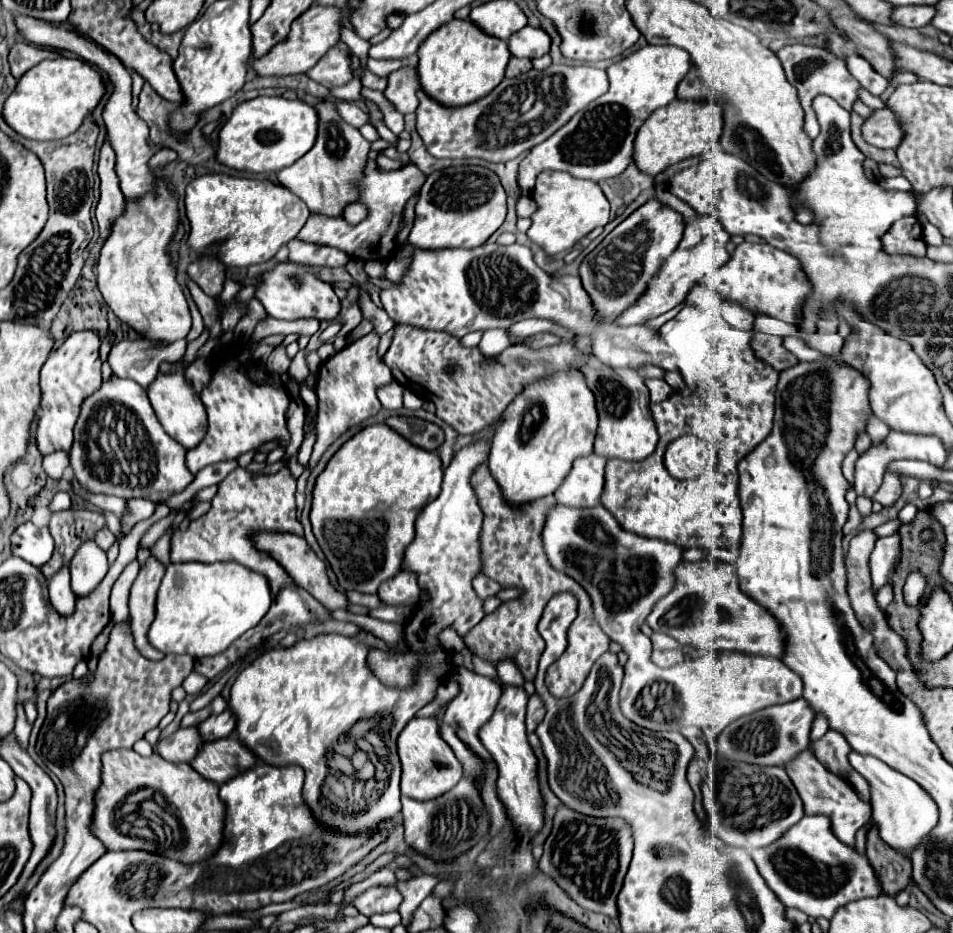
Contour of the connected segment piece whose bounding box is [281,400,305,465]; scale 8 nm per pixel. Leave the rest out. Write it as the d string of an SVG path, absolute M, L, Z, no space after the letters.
M292 400L288 407L286 419L287 428L290 432L290 443L286 447L283 459L281 459L285 465L289 465L289 459L291 459L291 457L297 453L297 450L302 443L304 436L304 411L304 405L296 400Z

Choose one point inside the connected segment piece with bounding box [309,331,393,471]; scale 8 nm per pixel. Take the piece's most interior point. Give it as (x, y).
(347, 391)

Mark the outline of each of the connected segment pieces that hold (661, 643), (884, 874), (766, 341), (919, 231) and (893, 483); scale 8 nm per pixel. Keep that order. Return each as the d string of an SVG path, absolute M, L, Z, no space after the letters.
M653 633L651 643L653 643L653 649L679 649L679 643L663 633Z
M871 827L867 833L867 857L885 893L897 895L897 891L905 889L911 883L911 859L903 851L889 847L879 837L877 827Z
M755 333L751 339L751 347L755 351L755 357L765 361L767 365L771 365L775 371L783 371L783 369L793 367L797 363L797 357L783 347L781 337Z
M917 217L899 219L883 235L883 251L889 255L913 255L925 257L925 239L923 227Z
M885 473L885 479L883 479L883 485L877 489L877 493L873 495L873 501L877 503L895 503L899 497L901 497L901 479L899 475L895 473Z

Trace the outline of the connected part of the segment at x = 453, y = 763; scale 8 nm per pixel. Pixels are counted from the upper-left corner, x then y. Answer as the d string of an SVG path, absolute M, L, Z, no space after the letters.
M411 719L405 729L401 731L399 739L399 759L401 759L401 795L427 801L447 793L451 787L459 783L463 777L463 765L451 751L451 747L439 735L439 721L437 719Z

